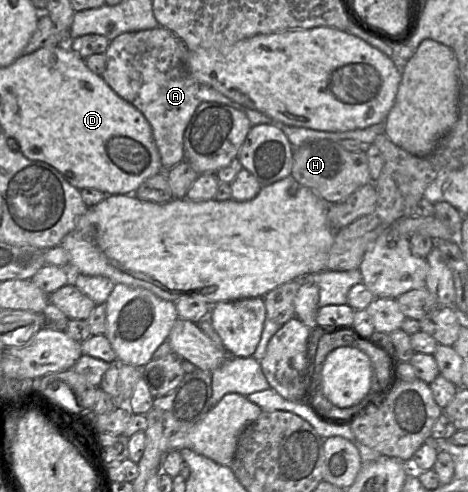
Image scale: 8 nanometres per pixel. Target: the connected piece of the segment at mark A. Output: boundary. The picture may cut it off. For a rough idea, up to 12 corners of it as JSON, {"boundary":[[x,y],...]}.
{"boundary":[[164,27],[110,40],[102,79],[149,122],[163,171],[201,103]]}

